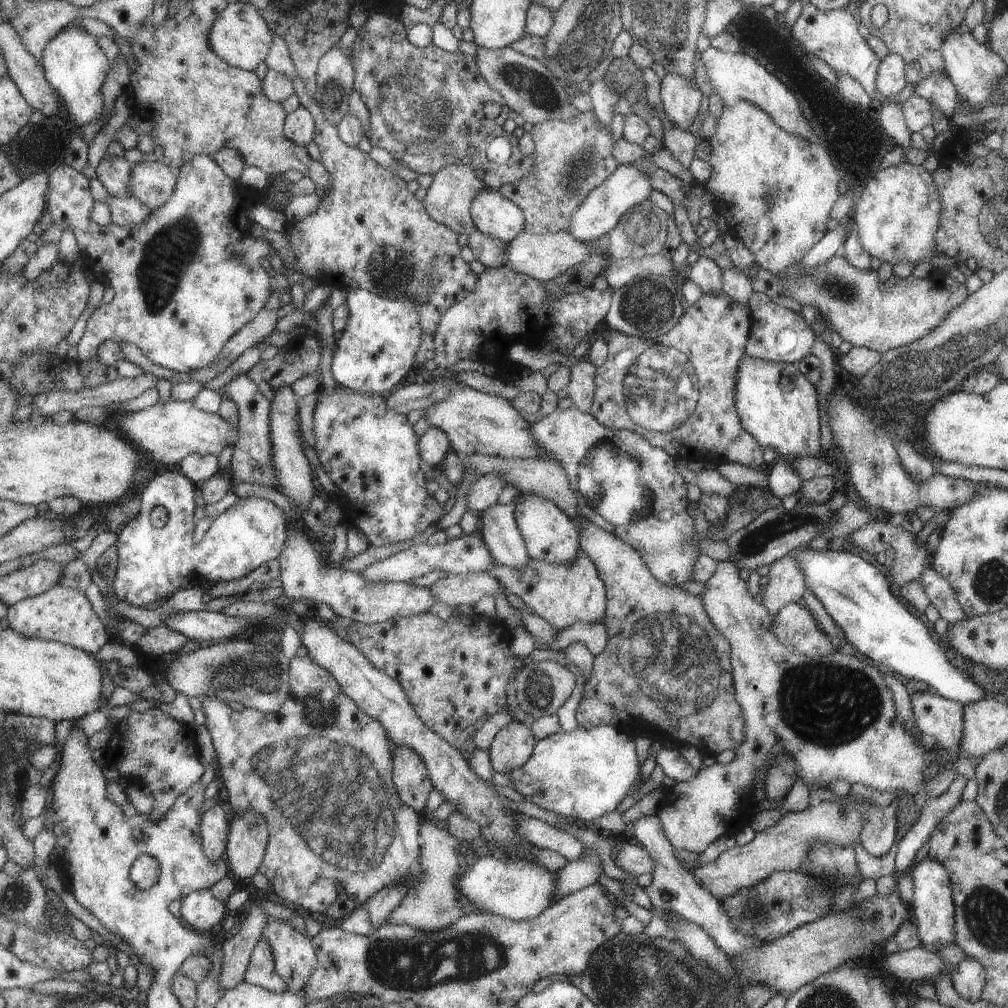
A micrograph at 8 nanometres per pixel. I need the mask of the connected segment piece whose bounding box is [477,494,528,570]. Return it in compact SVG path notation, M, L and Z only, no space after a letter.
M518 494L507 505L491 504L477 514L481 519L481 538L487 545L493 563L507 566L511 570L521 570L527 564L528 554L513 518L513 506Z

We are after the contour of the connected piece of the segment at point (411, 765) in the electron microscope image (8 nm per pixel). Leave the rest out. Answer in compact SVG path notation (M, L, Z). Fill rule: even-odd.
M395 746L393 749L393 784L403 804L409 805L415 812L421 812L425 798L429 794L428 768L423 766L418 752L407 746Z

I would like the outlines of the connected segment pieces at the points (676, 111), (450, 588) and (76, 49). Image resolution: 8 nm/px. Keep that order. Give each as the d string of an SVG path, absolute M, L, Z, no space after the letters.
M671 72L660 74L660 98L661 106L665 116L669 118L671 126L679 130L687 131L691 120L695 117L701 92L685 76L671 74Z
M468 572L467 574L461 573L449 573L449 576L443 576L439 580L435 580L433 584L428 586L431 590L431 596L435 602L441 602L441 604L447 604L447 606L460 606L461 604L475 603L484 596L492 596L494 598L496 594L507 594L499 580L495 576L486 572Z
M71 23L47 44L42 64L47 80L68 112L68 119L73 121L77 128L103 116L103 87L112 64L107 60L107 54L99 48L96 36Z

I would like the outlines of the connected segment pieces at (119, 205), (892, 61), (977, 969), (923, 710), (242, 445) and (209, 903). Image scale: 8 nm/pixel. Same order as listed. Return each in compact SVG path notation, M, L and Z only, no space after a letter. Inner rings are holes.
M110 195L104 203L110 209L112 222L125 226L125 228L139 226L150 212L143 202L139 202L131 195L125 198Z
M889 53L883 57L876 72L876 90L885 97L892 96L897 94L906 83L903 57L898 53Z
M967 957L955 964L951 970L950 979L955 992L963 1000L971 1004L981 1001L981 990L985 984L985 969L984 965L979 964L977 960Z
M915 692L910 701L913 722L919 732L932 736L935 746L960 756L962 704L943 698L936 692Z
M238 374L233 376L231 380L222 385L223 388L218 390L219 394L227 394L227 398L235 403L238 410L237 423L237 440L233 444L233 453L229 460L227 472L231 476L232 482L251 482L251 484L263 484L263 486L271 486L275 484L275 470L271 466L271 442L269 442L269 408L270 402L265 396L259 392L259 388L251 382L246 374Z
M209 888L191 891L183 900L180 900L180 915L181 920L185 920L190 927L195 926L197 932L205 933L211 926L215 926L221 918L223 918L223 902L213 898Z

